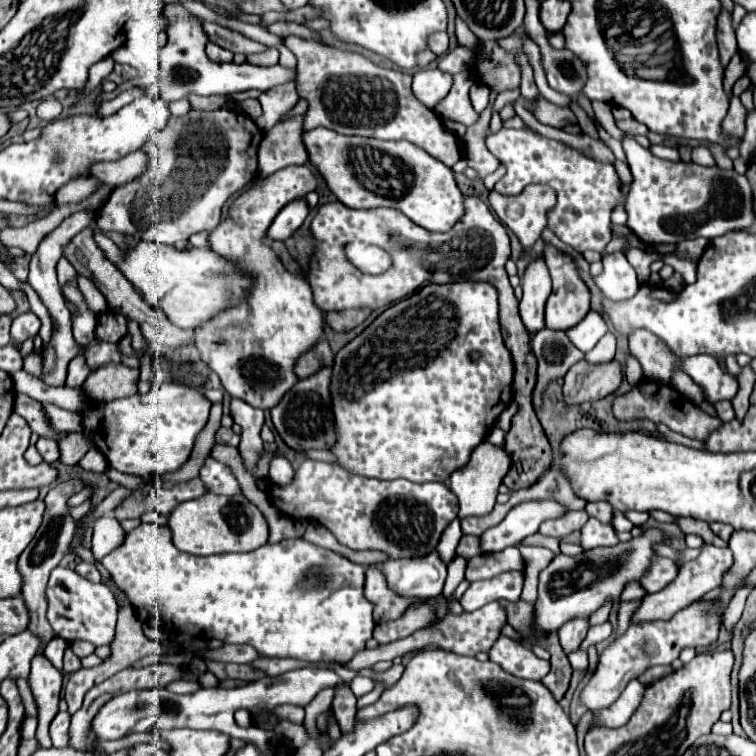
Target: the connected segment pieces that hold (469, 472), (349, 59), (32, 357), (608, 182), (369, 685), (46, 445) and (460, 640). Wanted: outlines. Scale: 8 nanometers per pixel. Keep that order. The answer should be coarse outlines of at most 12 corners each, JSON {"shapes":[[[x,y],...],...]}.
{"shapes":[[[476,446],[450,476],[458,518],[486,516],[510,466],[504,448]],[[288,36],[304,132],[408,140],[446,166],[458,136],[410,74]],[[36,350],[26,354],[24,370],[40,378],[44,374],[44,356]],[[532,128],[500,130],[494,186],[556,192],[548,228],[576,252],[612,238],[626,204],[612,164]],[[357,676],[350,688],[357,698],[369,693],[375,683]],[[40,438],[38,452],[46,462],[60,458],[60,448],[54,440]],[[498,602],[374,650],[360,650],[342,666],[370,668],[428,644],[476,656],[488,652],[506,624]]]}

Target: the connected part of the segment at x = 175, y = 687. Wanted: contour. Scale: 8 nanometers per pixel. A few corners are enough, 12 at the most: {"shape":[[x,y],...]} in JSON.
{"shape":[[183,679],[172,682],[167,689],[178,694],[197,691],[198,681]]}

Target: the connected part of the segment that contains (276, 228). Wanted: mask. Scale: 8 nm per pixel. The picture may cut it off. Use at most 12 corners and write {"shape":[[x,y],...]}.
{"shape":[[306,200],[286,204],[266,240],[290,238],[308,216]]}

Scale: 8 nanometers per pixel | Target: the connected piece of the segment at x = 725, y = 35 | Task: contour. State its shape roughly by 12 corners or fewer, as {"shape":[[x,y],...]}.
{"shape":[[718,14],[716,38],[726,66],[738,50],[732,14]]}

